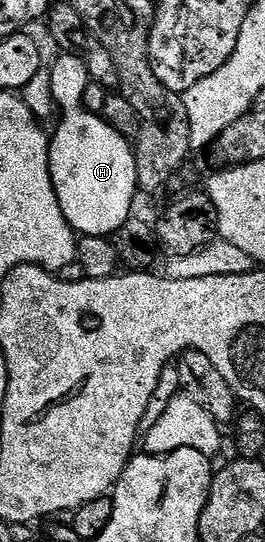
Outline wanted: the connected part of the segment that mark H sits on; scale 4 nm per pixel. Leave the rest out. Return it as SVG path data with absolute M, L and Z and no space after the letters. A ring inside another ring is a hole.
M69 54L70 56L62 56L55 64L49 65L50 77L52 78L52 98L55 105L63 112L66 117L58 124L58 129L52 132L50 136L50 173L52 174L52 182L54 183L54 189L56 190L56 198L60 202L60 210L64 210L64 218L68 218L68 222L74 227L75 233L84 236L104 236L107 238L113 237L114 232L120 226L124 226L126 220L131 219L132 213L130 212L134 208L134 195L139 195L140 189L138 186L138 171L136 170L136 158L134 157L134 150L131 141L128 141L116 131L107 120L103 120L101 115L83 114L84 107L82 105L82 99L84 98L84 90L87 89L88 84L91 82L90 75L88 74L88 66L85 59L77 54Z

